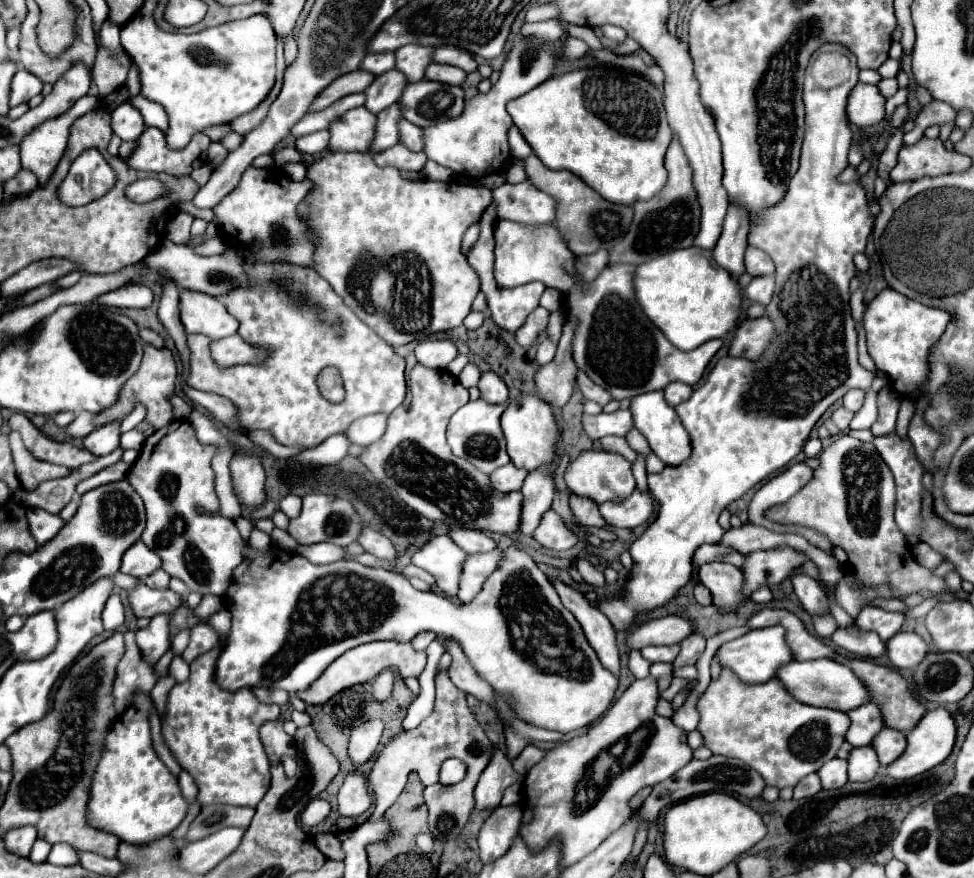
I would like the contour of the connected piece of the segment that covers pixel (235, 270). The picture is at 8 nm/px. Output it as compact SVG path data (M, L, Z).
M161 240L161 246L157 246L149 256L147 256L147 264L151 264L153 272L163 272L171 276L171 280L177 284L179 290L187 288L187 290L197 290L197 292L205 292L211 296L223 296L229 294L235 288L245 288L249 284L247 280L247 272L243 268L245 258L241 256L241 252L227 248L221 254L215 256L197 256L193 254L191 246L179 246L179 244L171 244L171 240Z

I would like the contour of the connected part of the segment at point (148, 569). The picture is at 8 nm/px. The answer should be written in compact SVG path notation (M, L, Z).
M137 540L125 554L121 562L121 572L131 574L135 578L147 578L151 572L155 572L161 566L159 556L149 550L141 540Z

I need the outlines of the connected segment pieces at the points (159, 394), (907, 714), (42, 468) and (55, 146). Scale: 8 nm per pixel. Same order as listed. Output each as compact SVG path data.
M145 344L143 348L143 360L141 360L141 366L139 370L131 376L131 380L127 380L119 392L119 398L113 406L105 408L103 412L99 414L91 414L91 412L81 412L75 422L67 428L67 432L75 438L83 438L87 436L89 432L93 432L93 428L99 428L103 424L109 424L111 420L119 420L119 418L125 418L133 406L137 402L145 404L147 406L147 422L151 422L155 428L161 428L163 424L169 424L173 420L173 410L171 410L171 404L169 404L169 394L175 390L175 376L177 376L177 368L175 368L175 360L173 360L173 354L167 350L167 348L155 348L151 344Z
M835 654L833 660L843 664L843 666L849 666L857 674L857 678L865 684L865 688L869 692L869 700L879 706L881 716L883 716L883 724L887 728L907 732L907 730L911 730L919 722L919 718L925 712L925 706L919 700L913 698L907 682L903 680L903 676L897 670L891 670L891 668L885 668L885 666L875 666L869 660L851 660L851 658L845 658L841 654Z
M11 432L9 442L11 442L17 478L27 492L35 490L41 482L47 482L53 478L63 478L63 476L71 474L71 470L65 466L57 466L57 464L49 464L49 462L41 462L37 458L31 458L31 452L23 446L19 432Z
M83 96L83 98L79 98L65 114L61 114L61 116L57 116L57 118L51 118L51 120L45 120L43 124L39 124L35 130L31 130L31 132L23 138L23 142L21 142L21 164L23 164L27 170L35 172L35 176L39 176L39 184L45 184L45 182L51 178L53 170L57 168L57 164L59 164L59 160L61 160L63 152L65 152L65 146L67 146L67 138L69 138L69 128L71 128L71 124L73 124L77 118L81 118L83 114L95 110L99 104L101 104L99 98Z

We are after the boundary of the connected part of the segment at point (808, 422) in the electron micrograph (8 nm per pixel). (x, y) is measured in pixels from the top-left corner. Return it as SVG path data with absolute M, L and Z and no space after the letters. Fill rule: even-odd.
M823 44L813 58L823 52L839 50L851 60L851 76L845 84L823 90L813 78L811 70L805 72L803 84L803 104L805 104L805 134L803 134L803 150L801 164L797 174L793 176L787 196L773 208L761 214L759 222L755 222L749 230L749 244L767 252L775 262L775 294L771 304L765 310L765 316L775 326L775 336L763 356L755 360L747 358L721 358L705 382L693 390L691 398L675 408L681 422L685 424L693 454L681 466L665 466L659 474L649 474L647 484L649 492L655 500L661 502L657 520L637 538L629 548L633 550L635 566L629 574L627 592L613 600L605 600L599 604L599 610L611 620L615 630L625 630L635 620L637 612L653 610L667 600L671 600L691 578L691 556L701 544L717 544L723 536L723 528L717 518L725 506L733 500L741 498L745 492L755 488L759 482L769 478L773 472L785 468L801 450L815 422L823 416L823 412L843 398L851 388L861 388L867 392L873 382L873 372L865 370L857 362L857 330L851 318L849 308L849 282L857 274L853 264L853 256L865 252L867 238L873 230L875 210L869 206L865 190L857 182L839 182L839 174L847 168L847 154L853 140L853 132L847 122L847 96L853 86L859 82L857 58L841 44Z

